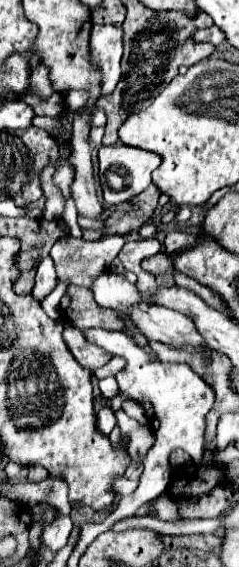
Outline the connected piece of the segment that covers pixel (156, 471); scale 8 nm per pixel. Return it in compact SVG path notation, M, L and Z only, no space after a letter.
M88 330L84 336L86 336L86 340L98 344L100 348L104 348L106 352L126 358L124 370L120 370L120 374L116 374L118 396L114 396L110 400L110 408L114 412L120 410L122 402L126 398L142 402L142 406L146 408L146 416L148 416L148 420L152 424L152 430L156 434L156 444L148 450L146 458L144 458L144 472L140 476L138 488L130 496L120 498L116 510L106 516L106 522L110 522L110 526L112 526L118 518L132 516L142 504L154 500L156 496L160 496L166 490L166 484L168 484L168 456L170 456L172 450L182 448L188 454L192 454L192 458L198 464L202 462L206 412L210 410L210 404L214 404L214 392L188 364L178 364L178 362L164 364L154 354L140 348L124 332Z

